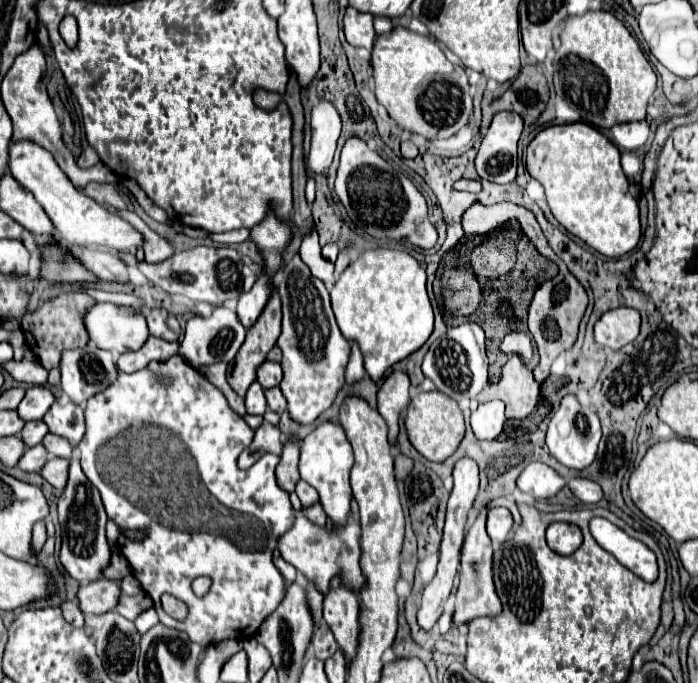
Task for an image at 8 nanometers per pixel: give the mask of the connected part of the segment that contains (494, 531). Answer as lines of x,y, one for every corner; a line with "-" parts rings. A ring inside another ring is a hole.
490,508
488,510
486,530
496,548
504,544
510,528
512,528
512,514
508,508

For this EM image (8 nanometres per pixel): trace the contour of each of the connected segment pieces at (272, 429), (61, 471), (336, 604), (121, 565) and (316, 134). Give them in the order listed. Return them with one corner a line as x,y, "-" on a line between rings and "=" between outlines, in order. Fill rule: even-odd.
264,422
254,436
254,442
250,444
250,448
246,448
246,452
240,454
238,458
238,466
240,468
250,468
262,454
272,452
272,454
280,454
282,452
282,442
280,442
280,430
278,426
272,426
268,422
=
50,458
46,462
46,466
40,470
40,474
58,490
64,490
66,488
66,480
68,480
68,466
70,462
68,460
62,460
62,458
=
340,576
332,578
330,590
324,596
324,622
350,660
354,656
354,644
358,644
358,594
342,584
=
114,552
110,564
102,570
102,576
110,578
110,580
122,580
126,574
130,574
130,566
126,564
126,560
120,552
=
320,100
312,108
312,144
308,152
308,174
322,176
332,164
340,136
340,114
334,104

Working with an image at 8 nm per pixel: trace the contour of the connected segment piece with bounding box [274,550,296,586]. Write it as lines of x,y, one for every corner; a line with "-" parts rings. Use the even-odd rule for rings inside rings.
274,550
274,566
280,570
286,586
290,586
296,580
296,568
292,564
288,564
286,560
282,560
282,556
280,556
278,550

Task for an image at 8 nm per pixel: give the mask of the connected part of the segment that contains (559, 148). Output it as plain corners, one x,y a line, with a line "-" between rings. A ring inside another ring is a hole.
584,122
548,126
536,134
526,150
526,168
544,190
554,218
592,250
618,258
640,242
638,202
628,192
618,148

